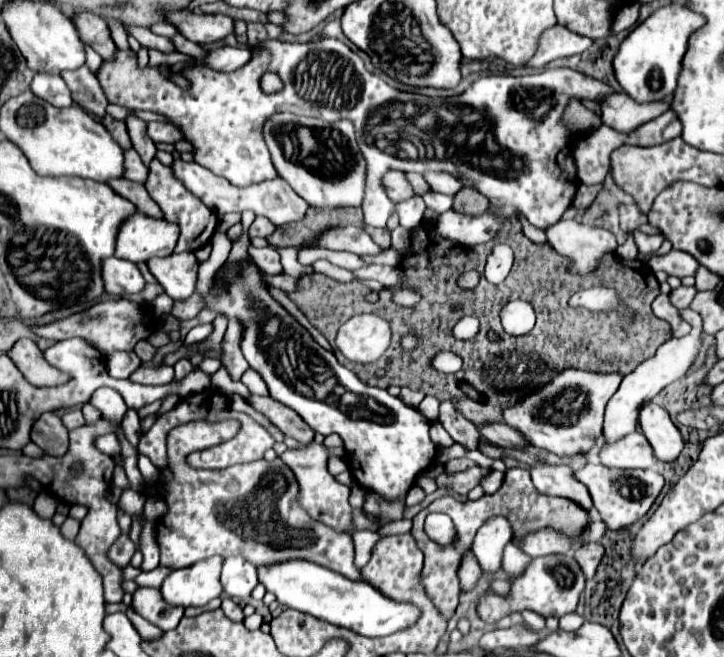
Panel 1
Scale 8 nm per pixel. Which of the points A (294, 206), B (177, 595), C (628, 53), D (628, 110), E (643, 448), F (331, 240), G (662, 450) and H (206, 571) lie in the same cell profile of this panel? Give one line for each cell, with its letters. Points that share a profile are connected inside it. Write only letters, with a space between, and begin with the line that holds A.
A
B H
C
D
E
F
G

